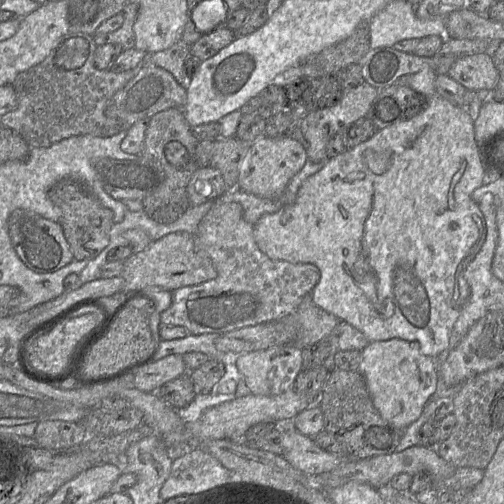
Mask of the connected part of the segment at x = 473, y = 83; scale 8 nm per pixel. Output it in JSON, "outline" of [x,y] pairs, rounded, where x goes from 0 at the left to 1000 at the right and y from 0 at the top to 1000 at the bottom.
{"outline":[[[972,105],[913,111],[891,137],[889,149],[935,181],[978,181],[990,163],[990,141]]]}

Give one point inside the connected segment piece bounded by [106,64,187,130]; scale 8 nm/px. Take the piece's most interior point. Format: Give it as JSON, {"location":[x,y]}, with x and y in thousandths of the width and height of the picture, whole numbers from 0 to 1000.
{"location":[304,177]}

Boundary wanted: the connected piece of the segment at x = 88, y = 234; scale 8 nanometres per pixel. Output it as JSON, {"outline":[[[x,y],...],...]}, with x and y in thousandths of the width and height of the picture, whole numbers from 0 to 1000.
{"outline":[[[125,355],[101,371],[99,397],[121,419],[119,446],[149,516],[188,512],[218,478],[218,458],[226,444],[224,421],[206,411],[157,363]]]}

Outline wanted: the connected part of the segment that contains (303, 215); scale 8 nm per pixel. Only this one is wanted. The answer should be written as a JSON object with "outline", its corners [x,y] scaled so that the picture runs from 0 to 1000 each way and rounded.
{"outline":[[[839,137],[815,151],[812,173],[847,194],[847,212],[819,234],[748,260],[736,274],[653,315],[643,331],[613,349],[595,369],[583,403],[563,407],[540,425],[520,429],[504,444],[504,472],[514,494],[540,516],[617,522],[635,538],[635,554],[617,579],[621,601],[716,657],[732,679],[792,671],[827,679],[835,700],[863,712],[891,685],[899,647],[931,593],[935,573],[919,540],[940,514],[964,474],[964,446],[937,383],[964,361],[964,345],[942,278],[940,238],[925,216],[879,194],[863,175],[867,145]]]}

